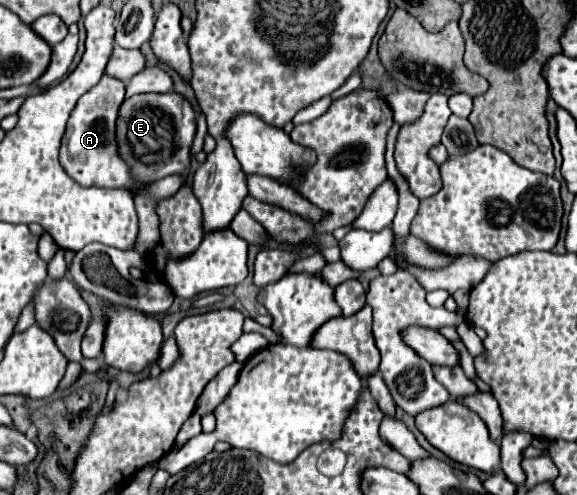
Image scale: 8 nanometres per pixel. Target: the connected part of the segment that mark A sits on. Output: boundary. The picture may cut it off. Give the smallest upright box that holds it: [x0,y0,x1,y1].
[60,76,144,196]

